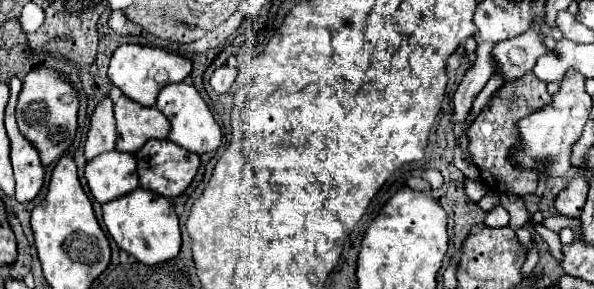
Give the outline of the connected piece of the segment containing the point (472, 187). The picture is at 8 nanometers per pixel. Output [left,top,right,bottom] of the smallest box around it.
[463,179,487,201]

